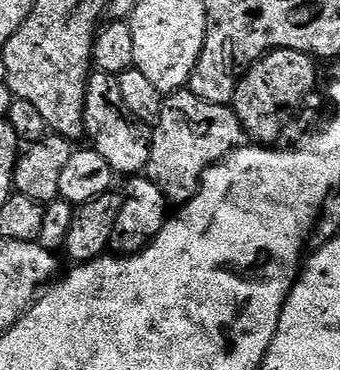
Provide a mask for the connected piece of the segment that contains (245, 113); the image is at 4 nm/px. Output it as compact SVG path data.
M275 48L245 72L238 82L230 107L249 141L260 146L272 146L279 141L276 139L283 134L284 123L292 108L298 107L316 88L315 63L317 61L302 50Z

